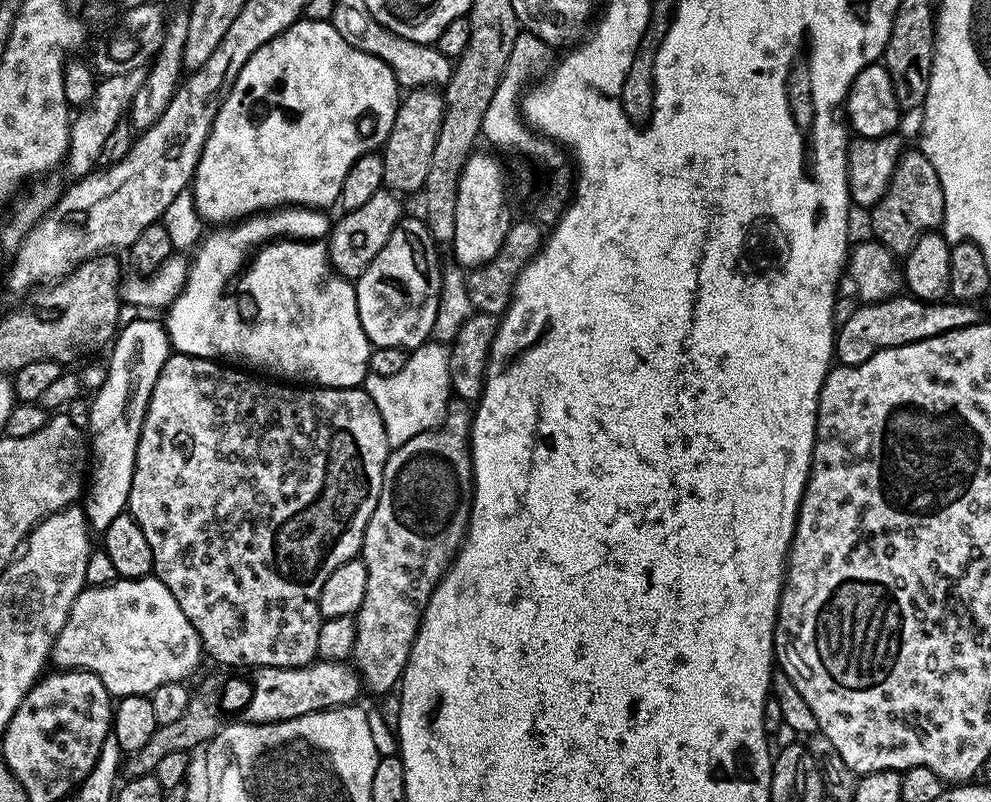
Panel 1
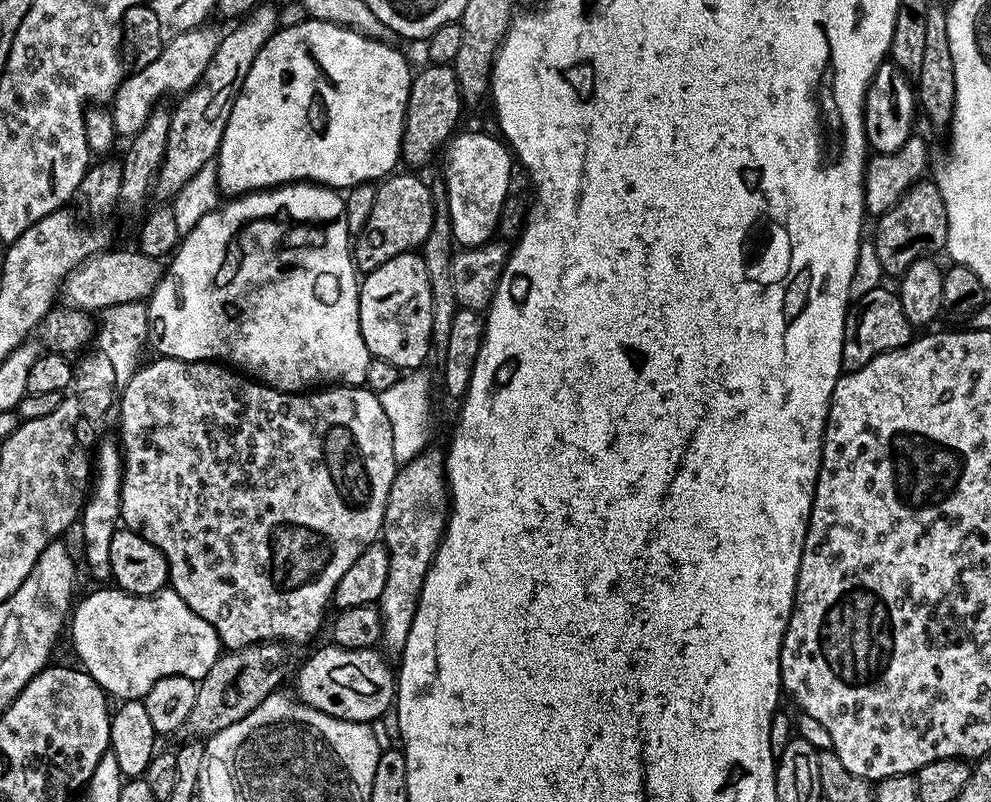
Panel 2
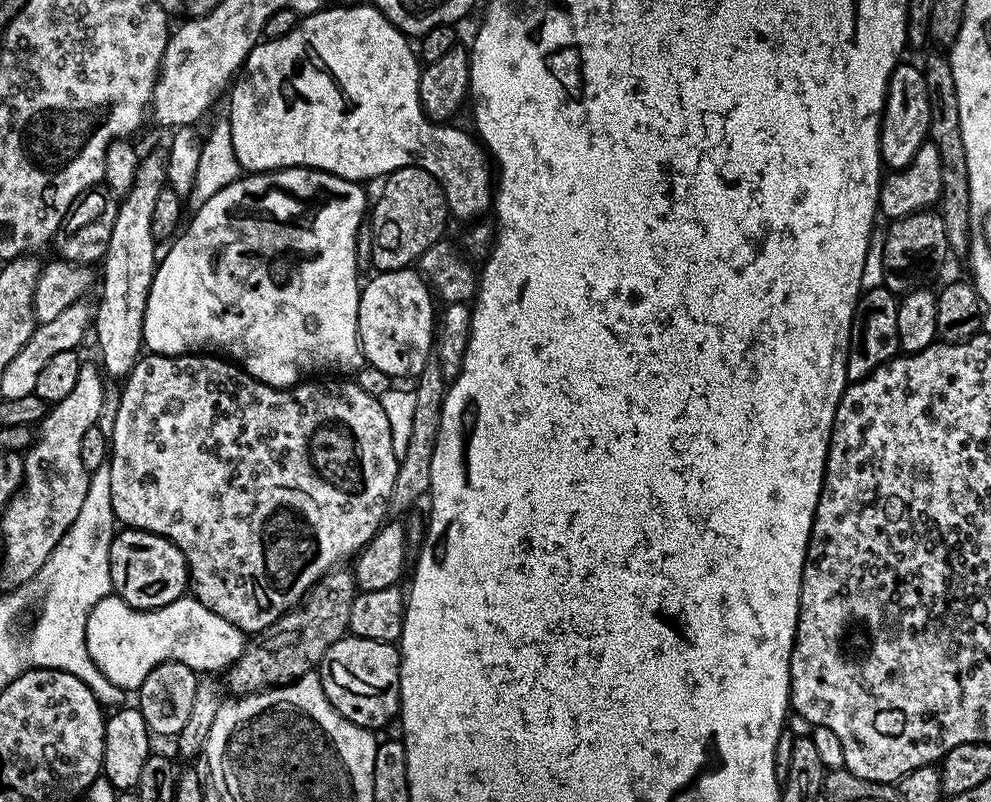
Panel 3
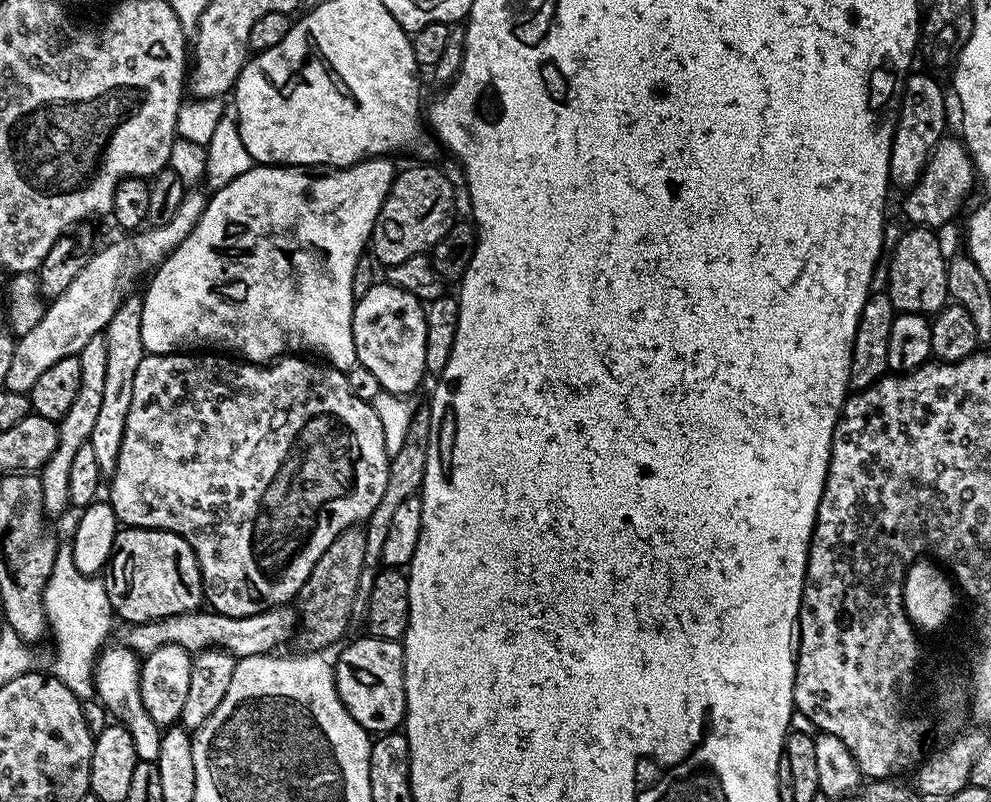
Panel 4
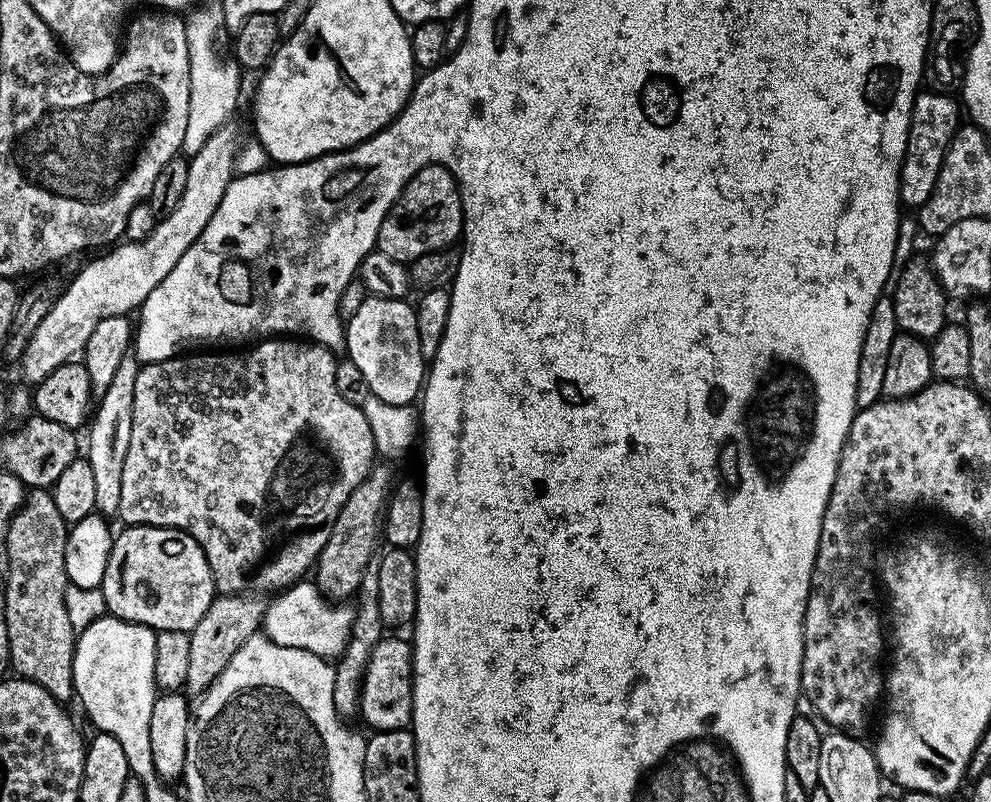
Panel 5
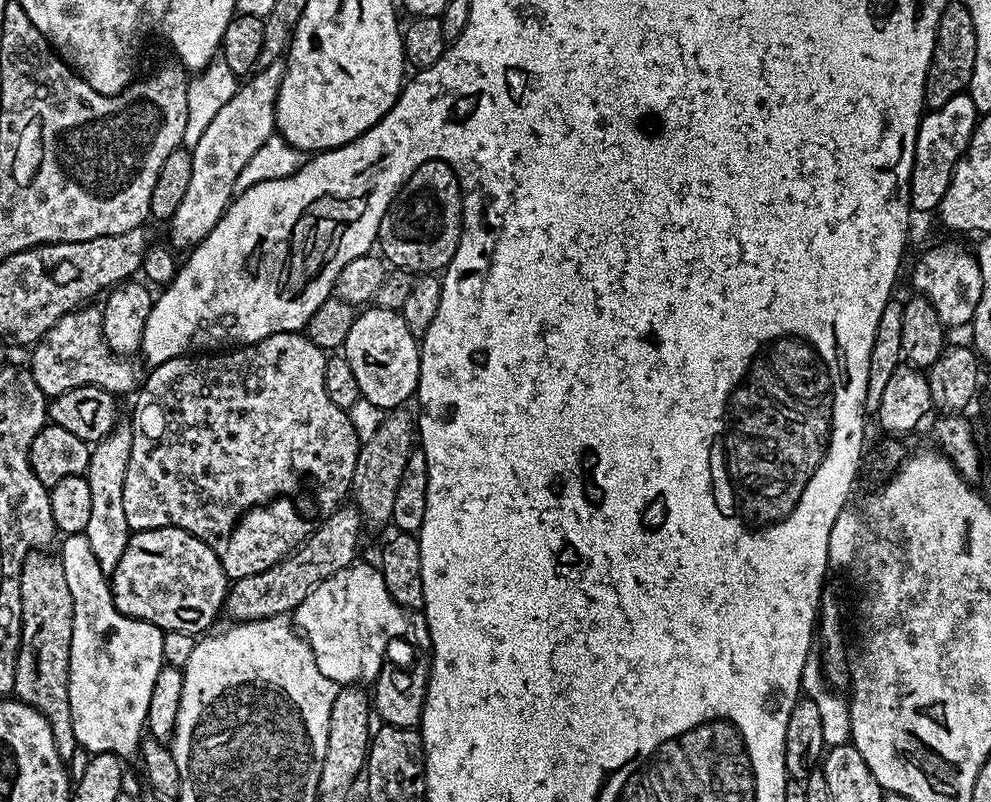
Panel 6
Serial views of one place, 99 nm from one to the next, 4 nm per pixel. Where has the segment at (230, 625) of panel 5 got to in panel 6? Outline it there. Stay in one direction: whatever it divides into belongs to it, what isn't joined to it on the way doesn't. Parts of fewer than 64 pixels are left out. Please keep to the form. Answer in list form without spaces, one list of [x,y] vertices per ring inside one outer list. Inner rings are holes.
[[[337,507],[330,518],[322,521],[304,540],[299,548],[293,548],[283,560],[258,574],[246,574],[246,578],[231,581],[228,597],[223,607],[236,622],[265,620],[271,616],[295,613],[296,607],[326,578],[338,574],[338,570],[357,563],[356,551],[360,548],[362,517],[355,507]]]

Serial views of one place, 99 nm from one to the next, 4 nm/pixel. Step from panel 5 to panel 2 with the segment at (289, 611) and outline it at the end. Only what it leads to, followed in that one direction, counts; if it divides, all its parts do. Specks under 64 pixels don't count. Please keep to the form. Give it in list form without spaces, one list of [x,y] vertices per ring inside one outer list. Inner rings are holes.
[[[100,586],[96,589],[98,589],[97,592],[90,593],[81,604],[79,601],[73,607],[70,613],[70,632],[72,628],[72,648],[76,651],[77,658],[81,660],[79,663],[82,665],[83,671],[91,674],[97,686],[104,689],[109,697],[115,698],[117,696],[115,699],[120,702],[143,700],[144,695],[150,690],[150,686],[154,686],[154,682],[158,682],[158,678],[166,678],[167,676],[185,676],[198,682],[221,656],[222,645],[214,626],[206,623],[202,618],[198,618],[198,614],[194,614],[194,610],[190,610],[190,606],[186,606],[186,602],[182,602],[182,598],[178,598],[178,594],[172,591],[171,587],[165,586],[161,592],[155,592],[153,596],[135,596],[115,586]]]

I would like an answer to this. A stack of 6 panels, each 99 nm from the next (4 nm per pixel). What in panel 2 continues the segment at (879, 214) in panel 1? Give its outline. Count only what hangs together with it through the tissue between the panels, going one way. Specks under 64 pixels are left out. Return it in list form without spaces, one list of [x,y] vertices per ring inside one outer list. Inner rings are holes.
[[[921,178],[900,201],[886,214],[875,221],[876,224],[876,260],[880,268],[888,276],[899,278],[914,262],[931,257],[932,252],[945,251],[948,243],[948,219],[946,218],[946,202],[942,202],[942,194],[931,179]]]

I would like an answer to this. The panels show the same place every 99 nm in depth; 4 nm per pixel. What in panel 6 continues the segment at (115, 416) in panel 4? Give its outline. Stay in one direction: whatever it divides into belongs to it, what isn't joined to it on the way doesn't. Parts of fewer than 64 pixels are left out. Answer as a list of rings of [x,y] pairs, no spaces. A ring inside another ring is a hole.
[[[117,419],[116,427],[106,438],[91,445],[87,478],[90,486],[90,522],[86,522],[83,534],[89,539],[90,547],[98,558],[104,573],[110,574],[126,550],[130,529],[126,522],[126,510],[122,510],[122,486],[126,486],[126,466],[130,466],[132,426],[127,419]]]

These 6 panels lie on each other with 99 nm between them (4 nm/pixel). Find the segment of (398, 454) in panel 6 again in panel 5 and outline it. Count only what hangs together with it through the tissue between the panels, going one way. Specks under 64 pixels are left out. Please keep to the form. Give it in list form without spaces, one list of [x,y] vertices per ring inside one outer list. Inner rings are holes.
[[[377,463],[368,471],[366,479],[354,488],[354,494],[346,498],[346,506],[342,506],[332,524],[330,538],[315,562],[315,586],[333,602],[344,602],[355,595],[370,558],[377,555],[376,543],[382,540],[382,517],[394,484],[394,475],[387,467],[391,468],[387,463]]]

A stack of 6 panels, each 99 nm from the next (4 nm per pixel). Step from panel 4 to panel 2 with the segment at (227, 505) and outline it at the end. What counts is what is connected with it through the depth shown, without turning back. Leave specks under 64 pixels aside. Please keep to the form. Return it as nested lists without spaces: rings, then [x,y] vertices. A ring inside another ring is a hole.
[[[155,358],[148,365],[137,368],[136,373],[130,378],[128,385],[122,388],[118,396],[118,410],[120,406],[120,434],[118,433],[119,445],[123,451],[123,476],[121,478],[121,506],[120,517],[123,527],[129,532],[137,532],[146,542],[158,546],[168,563],[168,584],[172,591],[198,614],[206,623],[212,624],[218,634],[221,645],[225,649],[244,648],[247,644],[262,644],[265,642],[287,642],[289,645],[304,644],[320,627],[325,627],[326,616],[324,620],[324,611],[328,604],[333,603],[332,592],[338,586],[342,574],[354,566],[354,558],[362,554],[374,543],[377,543],[384,527],[384,511],[386,510],[386,498],[390,494],[390,486],[396,477],[398,467],[394,458],[394,434],[390,430],[390,418],[386,418],[386,410],[382,410],[382,402],[379,395],[371,392],[366,386],[328,386],[323,390],[305,390],[303,392],[279,392],[277,388],[269,388],[267,384],[261,384],[255,378],[249,378],[231,367],[225,366],[220,362],[209,362],[206,360],[174,360],[171,358]]]

